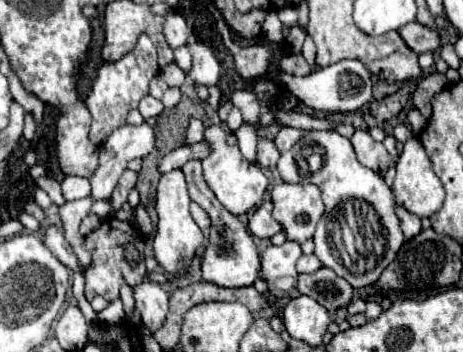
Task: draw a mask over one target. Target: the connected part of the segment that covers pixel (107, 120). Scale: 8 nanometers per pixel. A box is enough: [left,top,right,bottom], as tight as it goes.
[87,35,159,145]

